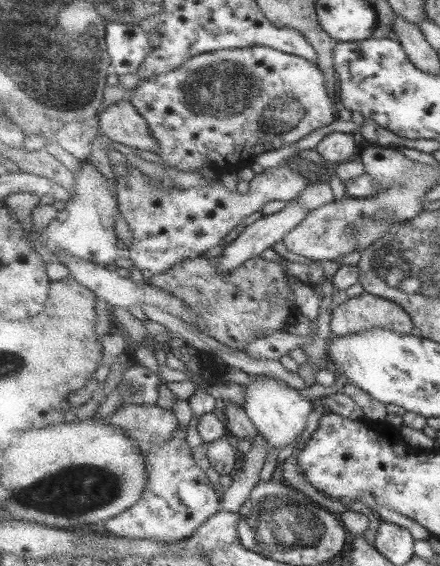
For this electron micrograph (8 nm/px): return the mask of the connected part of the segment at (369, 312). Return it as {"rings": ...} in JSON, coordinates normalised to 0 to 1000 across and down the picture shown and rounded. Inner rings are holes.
{"rings":[[[834,514],[766,541],[752,567],[755,585],[768,595],[857,580],[932,590],[943,576],[943,564],[920,542]]]}

